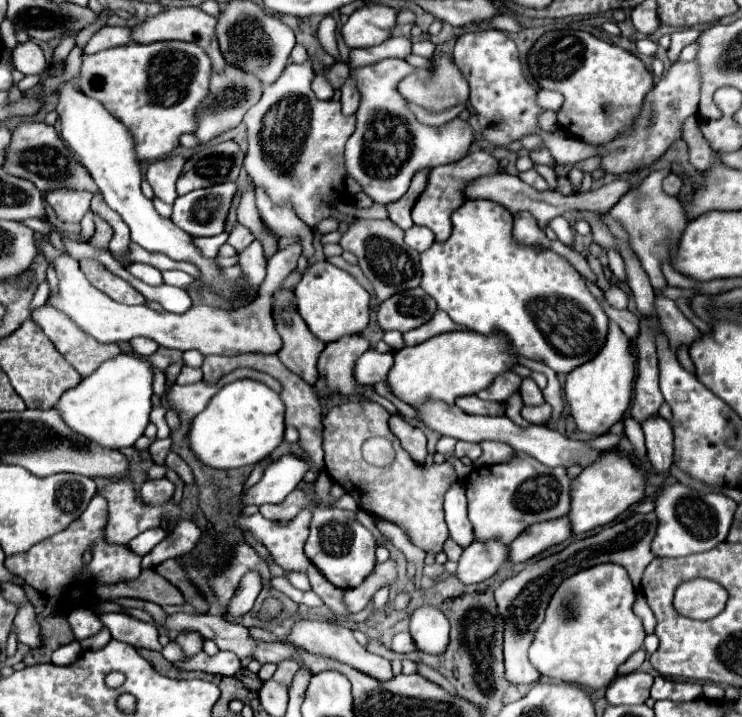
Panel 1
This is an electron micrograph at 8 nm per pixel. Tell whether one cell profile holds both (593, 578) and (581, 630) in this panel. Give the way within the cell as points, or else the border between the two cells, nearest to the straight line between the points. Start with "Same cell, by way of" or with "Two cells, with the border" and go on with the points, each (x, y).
Same cell, by way of (582, 604)

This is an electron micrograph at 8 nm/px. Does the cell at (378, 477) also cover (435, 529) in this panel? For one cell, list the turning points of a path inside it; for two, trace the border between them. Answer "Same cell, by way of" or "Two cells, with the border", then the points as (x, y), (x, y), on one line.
Same cell, by way of (404, 493)

